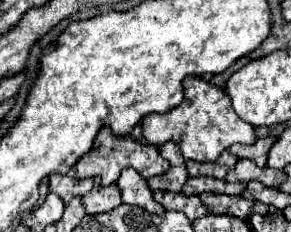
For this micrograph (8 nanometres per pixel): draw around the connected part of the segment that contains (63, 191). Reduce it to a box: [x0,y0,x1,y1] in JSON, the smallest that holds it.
[48,173,92,205]

